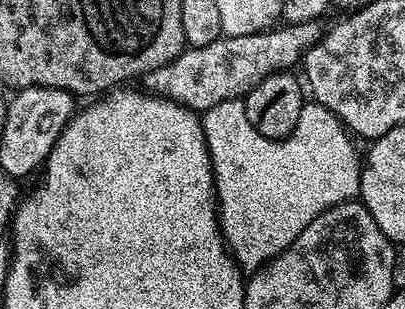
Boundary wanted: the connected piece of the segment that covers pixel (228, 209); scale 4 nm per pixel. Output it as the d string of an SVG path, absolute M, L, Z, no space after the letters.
M242 99L226 100L217 106L213 106L207 112L202 113L203 133L205 134L205 142L209 150L209 158L211 159L211 169L215 175L215 203L217 205L217 215L219 218L219 231L223 234L223 242L227 245L232 256L235 257L236 264L244 273L251 274L256 270L268 264L275 256L281 255L289 245L295 241L297 234L301 234L301 230L305 230L305 226L309 226L309 222L313 222L313 218L317 218L325 210L329 210L338 204L344 204L346 200L356 199L359 195L359 174L361 171L361 156L355 148L355 140L349 135L343 123L339 121L335 115L325 106L314 102L304 103L301 110L301 118L297 118L297 126L293 133L293 141L295 140L295 148L287 148L289 146L287 140L270 140L265 138L254 126L249 122L249 118L245 114L245 106Z

